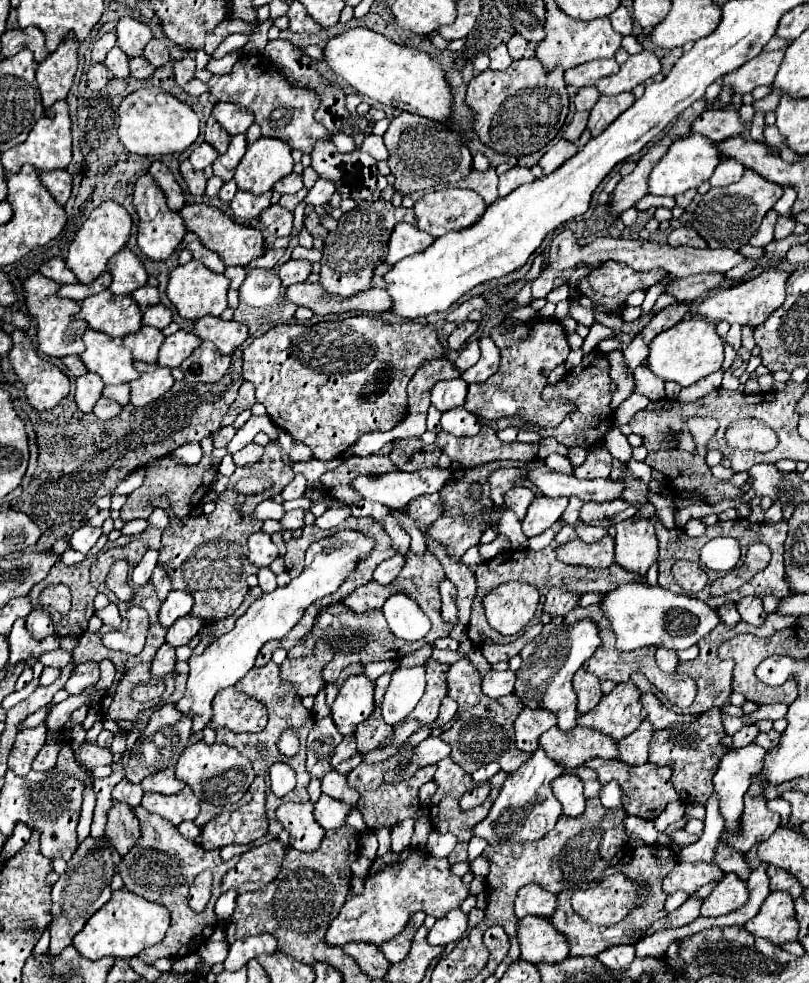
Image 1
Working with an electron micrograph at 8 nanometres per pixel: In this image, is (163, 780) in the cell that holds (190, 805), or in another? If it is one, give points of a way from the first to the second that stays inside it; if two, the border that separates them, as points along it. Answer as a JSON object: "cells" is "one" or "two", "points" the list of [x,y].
{"cells":"two","points":[[145,792],[161,793],[162,795],[170,796],[182,791],[185,785]]}

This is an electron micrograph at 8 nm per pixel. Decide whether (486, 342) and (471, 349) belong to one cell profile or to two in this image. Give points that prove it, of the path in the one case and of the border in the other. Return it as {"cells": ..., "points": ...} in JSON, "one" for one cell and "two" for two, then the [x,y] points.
{"cells":"two","points":[[459,374],[464,373],[464,371],[467,371],[470,367],[472,367],[472,365],[475,365],[480,360],[481,351],[479,346],[479,340]]}

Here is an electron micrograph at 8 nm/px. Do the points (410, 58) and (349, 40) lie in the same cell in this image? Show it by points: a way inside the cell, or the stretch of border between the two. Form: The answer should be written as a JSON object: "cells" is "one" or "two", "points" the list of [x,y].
{"cells":"one","points":[[379,56]]}

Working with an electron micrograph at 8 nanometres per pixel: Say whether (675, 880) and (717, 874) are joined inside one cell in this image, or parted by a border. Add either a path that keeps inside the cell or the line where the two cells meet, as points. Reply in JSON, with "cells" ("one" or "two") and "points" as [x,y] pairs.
{"cells":"one","points":[[695,879]]}

